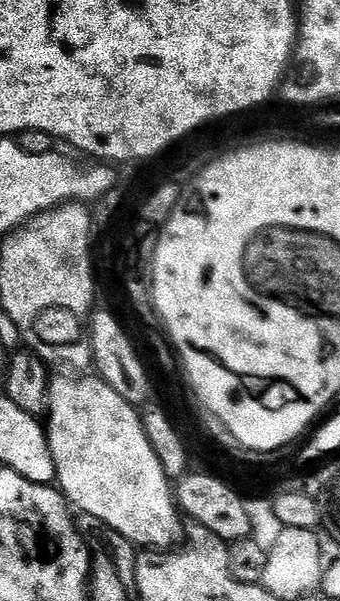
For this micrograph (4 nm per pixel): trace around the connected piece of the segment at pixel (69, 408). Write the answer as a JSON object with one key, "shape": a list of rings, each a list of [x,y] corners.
{"shape":[[[91,377],[91,379],[58,379],[55,378],[50,385],[50,398],[48,400],[48,434],[50,436],[50,448],[52,457],[56,461],[56,473],[58,474],[56,483],[63,495],[75,508],[79,507],[86,515],[91,515],[94,519],[99,519],[106,527],[111,527],[118,535],[123,535],[130,543],[142,547],[138,549],[153,549],[155,552],[162,553],[167,549],[173,548],[178,538],[182,535],[183,516],[180,514],[180,508],[176,502],[175,492],[172,490],[171,476],[164,473],[160,465],[160,457],[152,449],[152,445],[146,436],[146,427],[142,423],[142,415],[135,404],[130,403],[112,385],[108,385],[102,379]]]}

